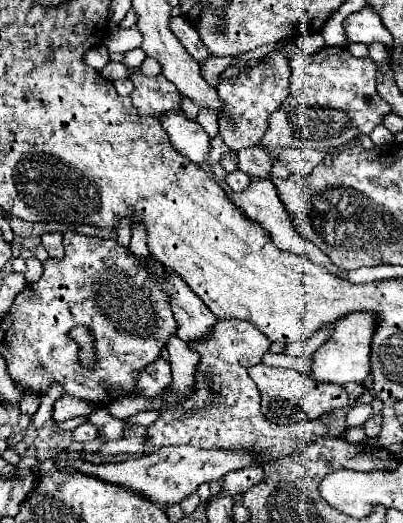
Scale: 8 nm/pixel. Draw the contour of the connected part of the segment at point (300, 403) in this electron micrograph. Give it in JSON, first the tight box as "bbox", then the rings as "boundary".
{"bbox":[249,363,349,425],"boundary":[[[263,363],[249,369],[249,377],[255,381],[257,389],[261,391],[261,411],[267,419],[279,425],[291,425],[307,419],[319,419],[329,415],[335,409],[349,405],[349,395],[341,385],[335,383],[313,383],[311,377],[301,375],[295,369],[281,369],[281,367],[267,367]]]}

